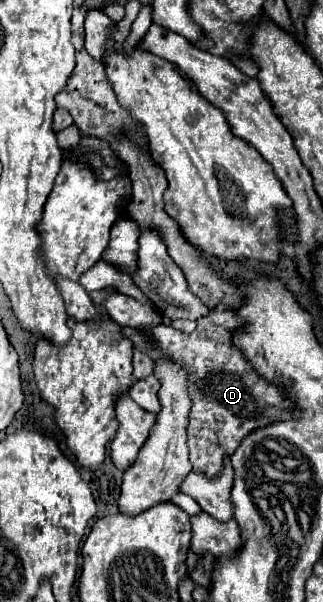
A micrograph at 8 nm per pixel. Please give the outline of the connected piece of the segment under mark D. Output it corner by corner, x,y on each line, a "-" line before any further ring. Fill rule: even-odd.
218,305
208,313
208,317
200,317
198,327
192,333
184,333
174,329
172,325
156,325
148,329
130,329
122,327
124,337
130,337
136,351
148,353
150,357
168,357
176,363
180,363
188,375
188,395
192,399
192,411
188,417
188,447
190,447
190,463
196,471
204,471
208,477
218,475
222,469
222,459
226,453
234,453
234,449
240,445
242,437
246,437
250,431
270,425
278,419
284,419
288,405
292,405
290,399
284,399
278,387
264,381
252,365
242,357
240,351
236,351
230,343
230,331
240,325
240,319
228,305

